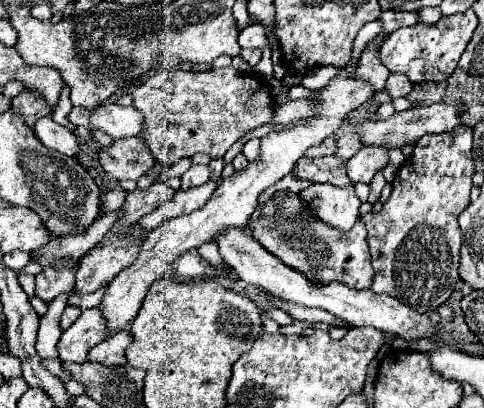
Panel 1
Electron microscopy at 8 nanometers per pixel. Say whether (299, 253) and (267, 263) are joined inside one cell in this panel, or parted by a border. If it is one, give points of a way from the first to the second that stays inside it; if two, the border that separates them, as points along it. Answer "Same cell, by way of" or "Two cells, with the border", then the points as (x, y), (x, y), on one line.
Two cells, with the border (253, 237), (260, 244), (263, 244), (268, 252), (280, 258), (290, 268), (303, 272), (310, 280), (323, 283), (343, 282), (357, 289), (370, 288)

